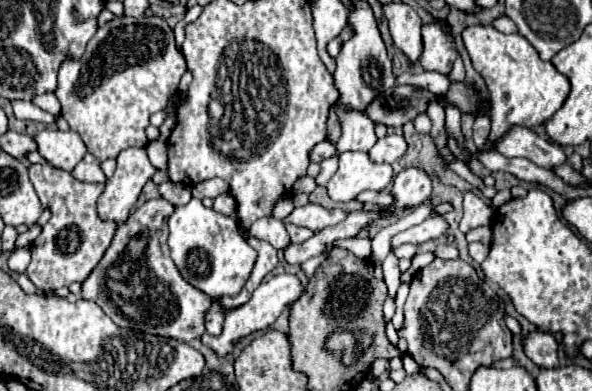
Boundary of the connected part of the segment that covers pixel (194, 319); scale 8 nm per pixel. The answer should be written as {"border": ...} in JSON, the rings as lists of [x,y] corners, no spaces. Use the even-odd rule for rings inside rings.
{"border":[[[164,198],[148,200],[140,208],[136,208],[126,222],[118,224],[110,248],[104,252],[94,272],[82,282],[82,298],[96,302],[102,308],[102,312],[106,312],[120,328],[130,328],[130,330],[140,330],[156,336],[168,336],[182,342],[190,342],[194,338],[200,338],[200,334],[204,334],[204,312],[208,310],[212,298],[200,292],[198,288],[190,286],[186,280],[182,280],[178,268],[170,258],[170,250],[166,244],[168,238],[166,222],[172,212],[174,206]],[[136,240],[146,240],[146,248],[144,252],[140,252],[140,256],[136,254]]]}

